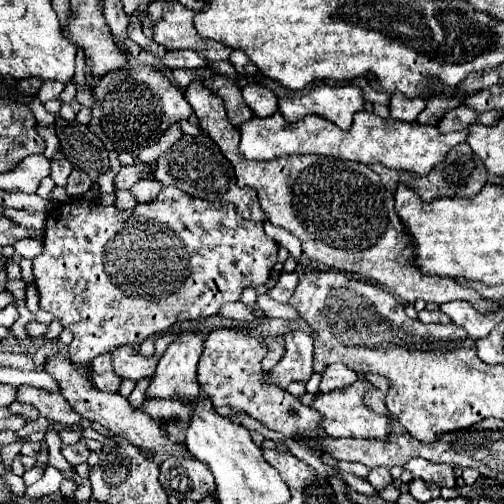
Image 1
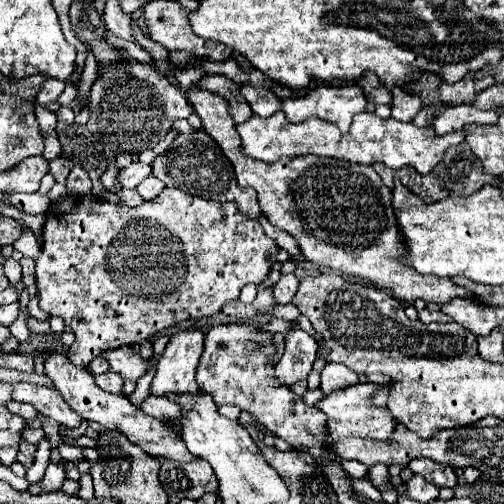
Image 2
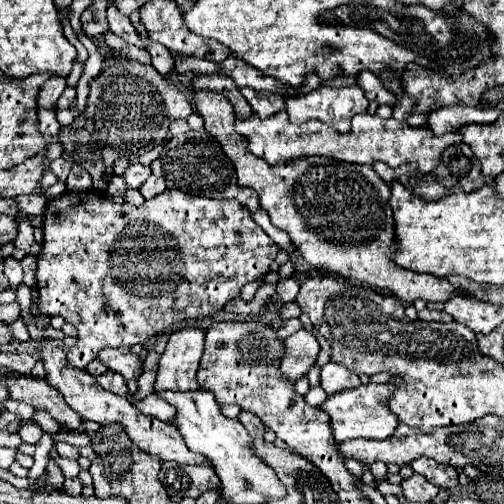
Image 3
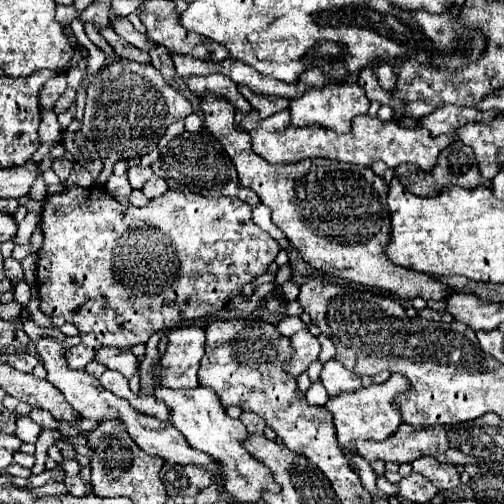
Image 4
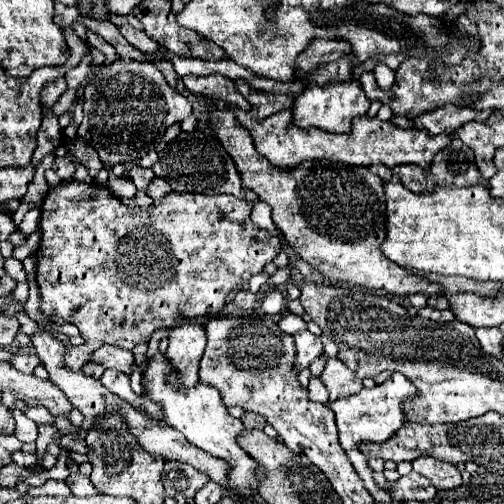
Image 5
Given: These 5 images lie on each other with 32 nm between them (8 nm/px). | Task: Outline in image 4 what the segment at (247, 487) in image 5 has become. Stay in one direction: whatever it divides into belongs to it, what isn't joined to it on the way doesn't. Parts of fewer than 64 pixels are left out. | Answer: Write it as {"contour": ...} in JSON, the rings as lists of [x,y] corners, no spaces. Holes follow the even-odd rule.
{"contour":[[[160,362],[152,366],[152,376],[154,376],[152,396],[168,406],[170,410],[168,422],[172,422],[172,426],[184,434],[186,442],[192,448],[210,454],[216,462],[222,464],[222,476],[226,480],[224,490],[236,502],[258,502],[262,498],[262,490],[278,492],[278,486],[272,482],[270,470],[262,462],[258,462],[254,456],[250,456],[242,446],[242,440],[248,438],[248,430],[240,420],[234,420],[226,414],[224,406],[220,404],[220,398],[212,388],[206,388],[206,386],[196,386],[190,390],[164,388],[160,384]]]}

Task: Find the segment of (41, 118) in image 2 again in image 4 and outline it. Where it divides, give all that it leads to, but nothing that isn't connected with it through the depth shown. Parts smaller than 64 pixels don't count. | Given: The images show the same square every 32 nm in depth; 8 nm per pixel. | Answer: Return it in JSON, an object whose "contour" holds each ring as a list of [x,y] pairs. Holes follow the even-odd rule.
{"contour":[[[42,108],[42,122],[40,122],[40,148],[36,150],[36,156],[32,160],[42,162],[44,156],[50,154],[52,146],[62,142],[62,128],[56,120],[56,114],[52,110],[44,110]]]}

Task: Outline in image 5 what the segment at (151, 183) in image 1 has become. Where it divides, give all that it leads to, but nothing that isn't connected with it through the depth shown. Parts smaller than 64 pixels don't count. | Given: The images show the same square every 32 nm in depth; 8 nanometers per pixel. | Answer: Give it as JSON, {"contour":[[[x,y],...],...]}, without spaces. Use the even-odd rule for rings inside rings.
{"contour":[[[156,176],[156,178],[152,180],[152,184],[148,186],[146,192],[148,192],[148,196],[150,196],[152,200],[162,200],[164,196],[168,196],[168,194],[172,192],[172,188],[170,188],[170,184],[168,184],[164,178],[158,178],[158,176]]]}

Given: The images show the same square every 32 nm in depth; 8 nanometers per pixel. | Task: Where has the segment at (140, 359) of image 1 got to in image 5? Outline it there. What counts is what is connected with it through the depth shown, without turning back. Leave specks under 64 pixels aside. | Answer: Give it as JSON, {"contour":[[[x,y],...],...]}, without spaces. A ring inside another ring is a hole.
{"contour":[[[102,346],[92,354],[92,360],[96,364],[102,364],[104,368],[116,368],[124,374],[132,372],[132,364],[134,364],[134,354],[130,350],[122,350],[122,348],[112,348],[112,346]]]}

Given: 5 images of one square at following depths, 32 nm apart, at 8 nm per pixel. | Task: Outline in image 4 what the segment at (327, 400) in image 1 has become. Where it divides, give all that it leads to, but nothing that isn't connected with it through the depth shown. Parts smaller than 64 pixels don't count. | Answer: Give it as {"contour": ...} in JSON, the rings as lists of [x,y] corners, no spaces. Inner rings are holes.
{"contour":[[[392,374],[382,384],[372,384],[370,388],[360,388],[358,392],[340,394],[336,398],[330,398],[326,402],[326,408],[334,416],[334,426],[338,434],[338,442],[343,449],[352,444],[352,440],[376,440],[382,442],[388,436],[396,432],[396,428],[402,424],[400,410],[396,408],[396,398],[406,394],[410,390],[410,384],[404,376]]]}

